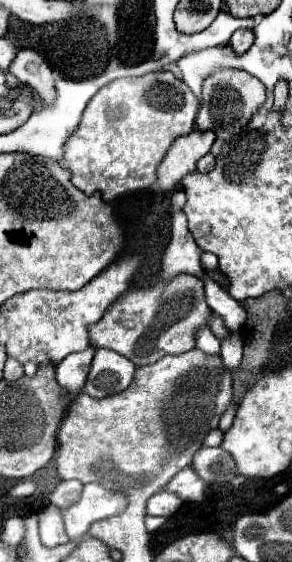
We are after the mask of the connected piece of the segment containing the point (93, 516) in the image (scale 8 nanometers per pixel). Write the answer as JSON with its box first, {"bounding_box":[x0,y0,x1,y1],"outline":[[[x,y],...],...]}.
{"bounding_box":[61,482,125,540],"outline":[[[91,482],[85,484],[79,502],[69,508],[63,508],[61,514],[67,534],[75,540],[83,536],[93,522],[119,514],[123,508],[125,498],[121,498],[121,494],[103,488],[99,482]]]}

